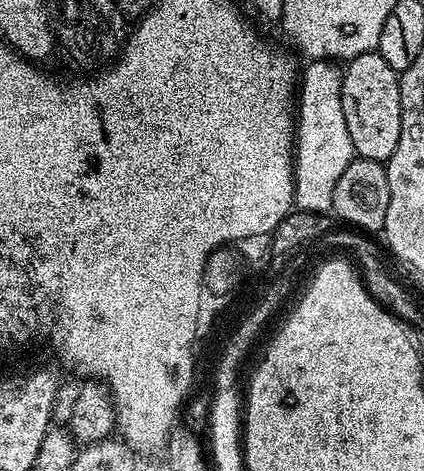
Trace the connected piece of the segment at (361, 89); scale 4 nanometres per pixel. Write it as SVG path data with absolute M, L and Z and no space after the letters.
M379 50L367 51L347 60L342 77L342 113L346 113L346 129L350 129L350 141L361 159L387 161L398 145L402 133L402 97L400 96L400 75L382 61Z

